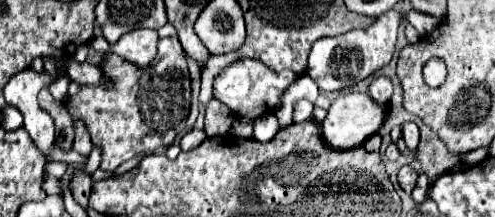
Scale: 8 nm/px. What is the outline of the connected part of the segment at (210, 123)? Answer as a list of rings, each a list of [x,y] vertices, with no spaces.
[[[213,99],[207,105],[207,113],[205,113],[205,133],[209,137],[213,135],[225,135],[229,131],[233,123],[233,115],[229,113],[229,109],[225,109],[225,105],[217,99]]]

